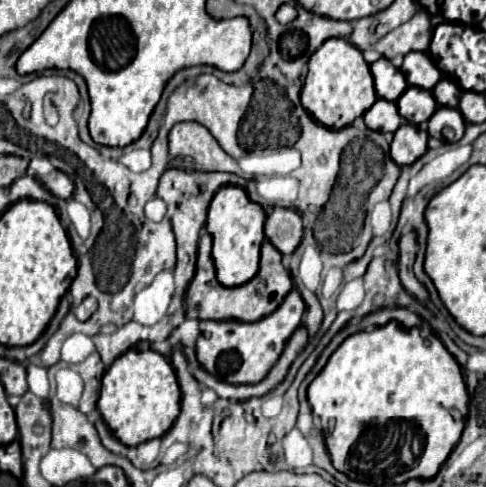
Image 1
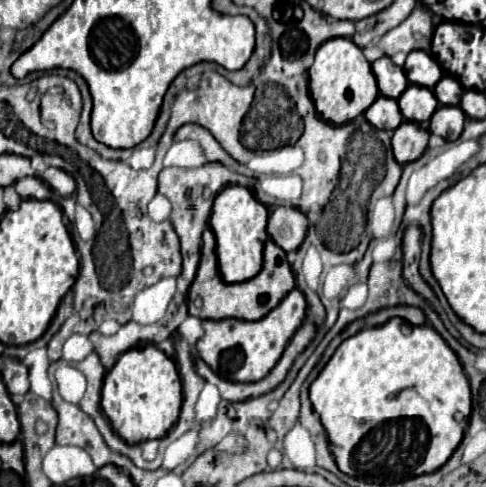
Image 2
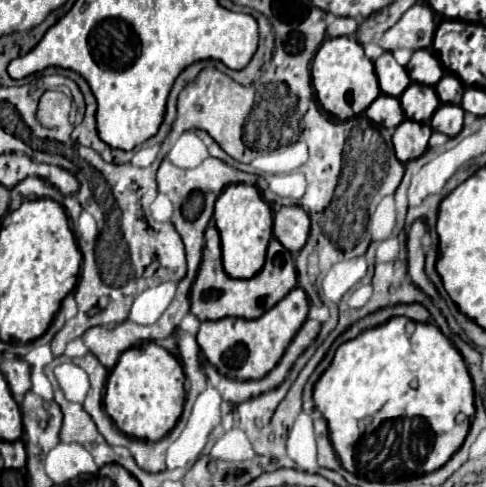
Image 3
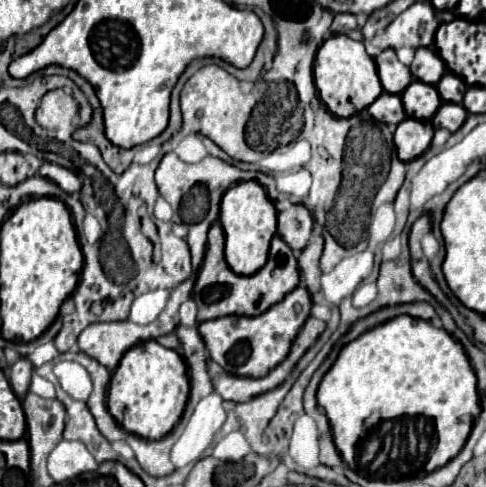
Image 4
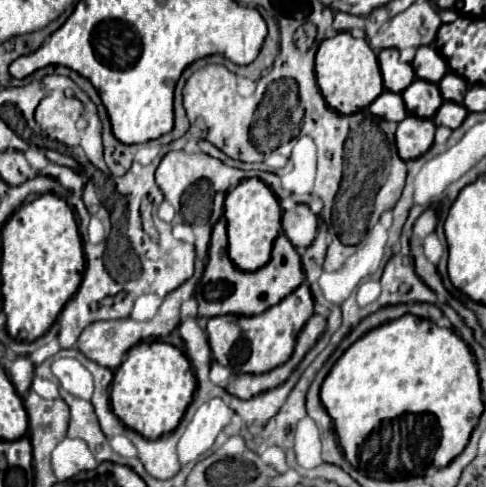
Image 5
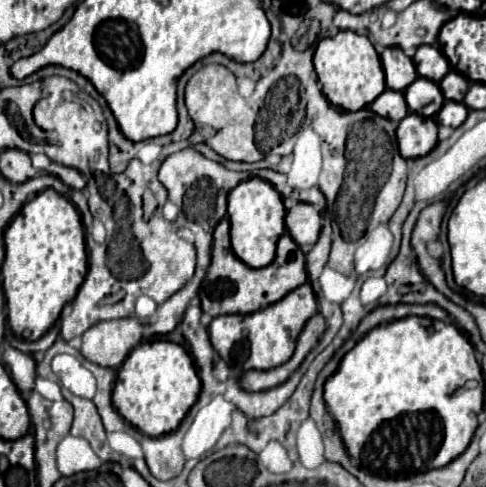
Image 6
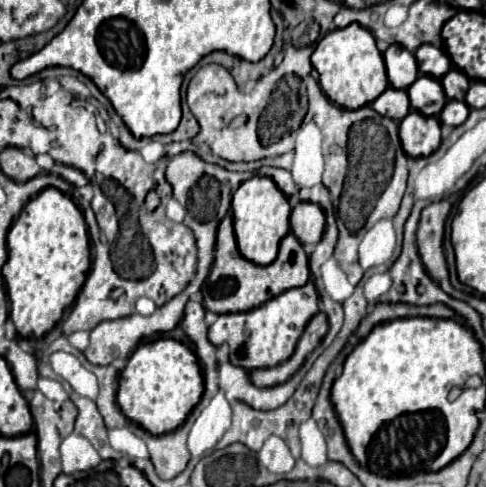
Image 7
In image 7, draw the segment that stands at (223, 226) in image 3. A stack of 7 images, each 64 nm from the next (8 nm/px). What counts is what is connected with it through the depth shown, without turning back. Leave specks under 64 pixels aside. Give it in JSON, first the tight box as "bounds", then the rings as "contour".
{"bounds":[232,176,290,264],"contour":[[[254,176],[234,192],[232,212],[234,212],[234,232],[240,254],[254,264],[270,264],[278,254],[280,240],[290,232],[290,204],[284,192],[276,186],[276,182],[268,176]]]}

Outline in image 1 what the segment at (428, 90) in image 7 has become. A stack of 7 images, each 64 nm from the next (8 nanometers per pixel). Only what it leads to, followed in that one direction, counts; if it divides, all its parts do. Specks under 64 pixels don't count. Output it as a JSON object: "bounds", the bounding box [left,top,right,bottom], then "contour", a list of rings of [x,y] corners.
{"bounds":[396,88,438,124],"contour":[[[408,88],[398,100],[396,106],[410,124],[422,124],[426,122],[438,108],[432,92],[424,92],[424,88]]]}

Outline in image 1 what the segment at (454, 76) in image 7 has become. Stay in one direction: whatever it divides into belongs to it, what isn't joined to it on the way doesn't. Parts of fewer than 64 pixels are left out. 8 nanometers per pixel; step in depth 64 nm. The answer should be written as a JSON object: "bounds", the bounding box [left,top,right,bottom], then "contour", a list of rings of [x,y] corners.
{"bounds":[432,78,462,108],"contour":[[[442,78],[440,84],[436,84],[436,88],[432,90],[432,94],[434,94],[434,98],[436,98],[438,104],[456,108],[456,104],[460,102],[460,96],[462,96],[462,88],[454,80]]]}

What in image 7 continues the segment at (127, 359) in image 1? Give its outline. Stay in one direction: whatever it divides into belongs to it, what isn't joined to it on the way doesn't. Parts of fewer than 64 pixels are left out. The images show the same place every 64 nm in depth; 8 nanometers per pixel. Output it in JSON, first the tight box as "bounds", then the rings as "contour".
{"bounds":[116,338,204,434],"contour":[[[160,338],[140,344],[134,350],[124,370],[120,372],[120,386],[116,398],[120,410],[132,422],[142,426],[150,434],[166,434],[174,432],[180,424],[184,424],[192,408],[200,402],[202,392],[204,378],[200,362],[192,348],[174,338]]]}

